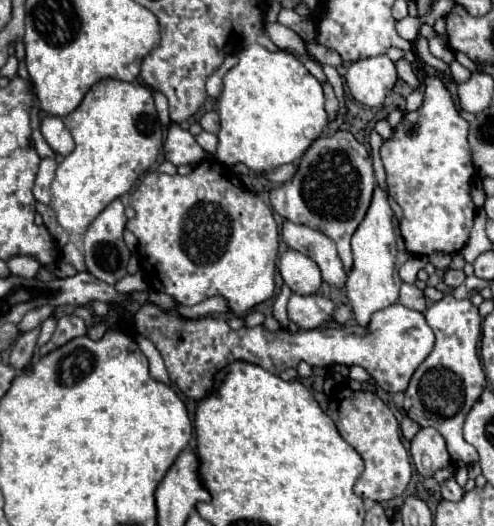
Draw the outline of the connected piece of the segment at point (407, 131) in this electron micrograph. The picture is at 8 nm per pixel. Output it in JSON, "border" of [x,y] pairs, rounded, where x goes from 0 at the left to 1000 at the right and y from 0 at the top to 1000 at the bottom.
{"border":[[[872,144],[860,152],[856,202],[840,213],[824,213],[804,247],[796,251],[796,259],[771,278],[771,304],[783,323],[787,373],[816,399],[812,445],[832,483],[848,487],[864,487],[872,479],[921,483],[941,468],[953,445],[962,418],[962,388],[953,380],[953,342],[962,335],[962,319],[945,274],[945,247],[949,236],[929,221],[929,209],[921,205],[917,186],[905,175],[897,152],[889,144]]]}

